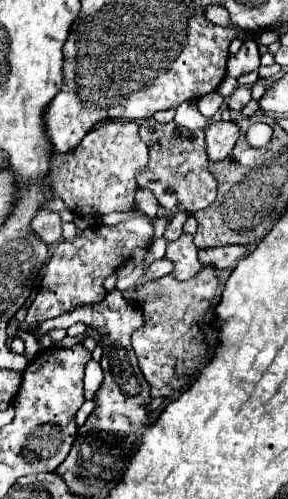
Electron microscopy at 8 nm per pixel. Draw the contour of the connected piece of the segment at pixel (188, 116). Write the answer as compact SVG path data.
M188 100L184 104L180 104L176 108L176 118L174 118L176 124L188 128L188 130L200 130L200 128L206 128L208 126L208 118L204 118L200 114L200 110L196 108L196 102L194 100Z

